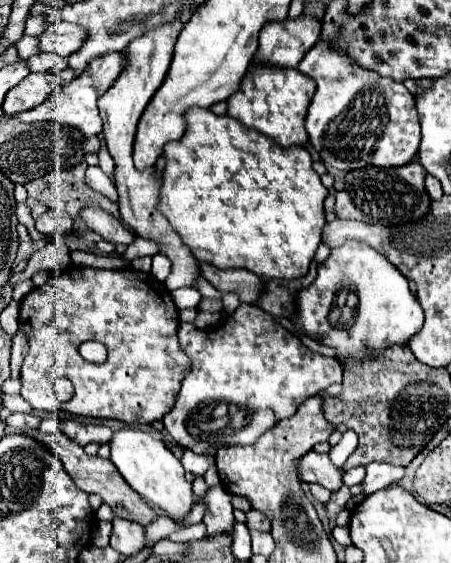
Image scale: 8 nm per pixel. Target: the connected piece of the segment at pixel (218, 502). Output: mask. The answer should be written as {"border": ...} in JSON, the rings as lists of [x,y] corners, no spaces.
{"border":[[[222,485],[218,487],[210,487],[204,501],[206,501],[206,515],[204,515],[204,523],[208,527],[208,537],[214,537],[218,533],[234,533],[234,507],[230,503],[230,493],[224,491]]]}

